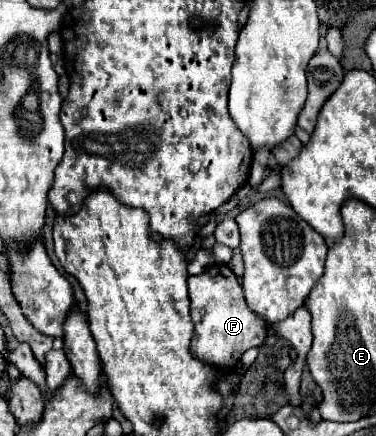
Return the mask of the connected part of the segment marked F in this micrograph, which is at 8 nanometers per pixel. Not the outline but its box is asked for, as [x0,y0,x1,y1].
[189,266,267,368]

